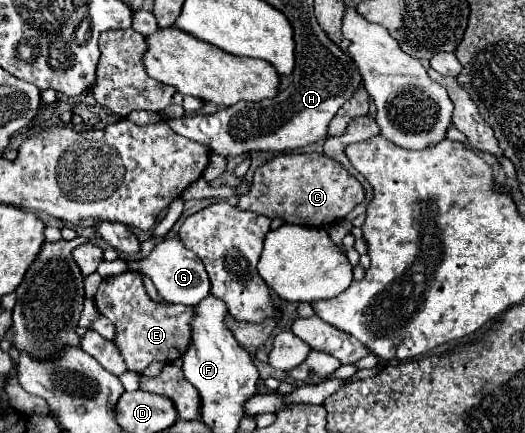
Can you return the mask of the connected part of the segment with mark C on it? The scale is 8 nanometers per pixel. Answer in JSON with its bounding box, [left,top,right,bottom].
[237,153,363,227]

